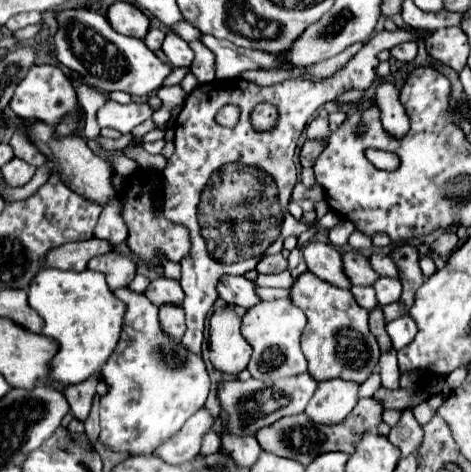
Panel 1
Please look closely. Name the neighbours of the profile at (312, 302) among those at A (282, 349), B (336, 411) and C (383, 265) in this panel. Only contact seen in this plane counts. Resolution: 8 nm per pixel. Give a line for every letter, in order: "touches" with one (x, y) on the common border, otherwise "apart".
A: touches (302, 330)
B: touches (339, 379)
C: apart

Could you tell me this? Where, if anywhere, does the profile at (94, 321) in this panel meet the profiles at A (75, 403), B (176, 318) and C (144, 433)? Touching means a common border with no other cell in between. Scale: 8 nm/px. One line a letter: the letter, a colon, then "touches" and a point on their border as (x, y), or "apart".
A: touches (84, 379)
B: apart
C: touches (120, 329)

